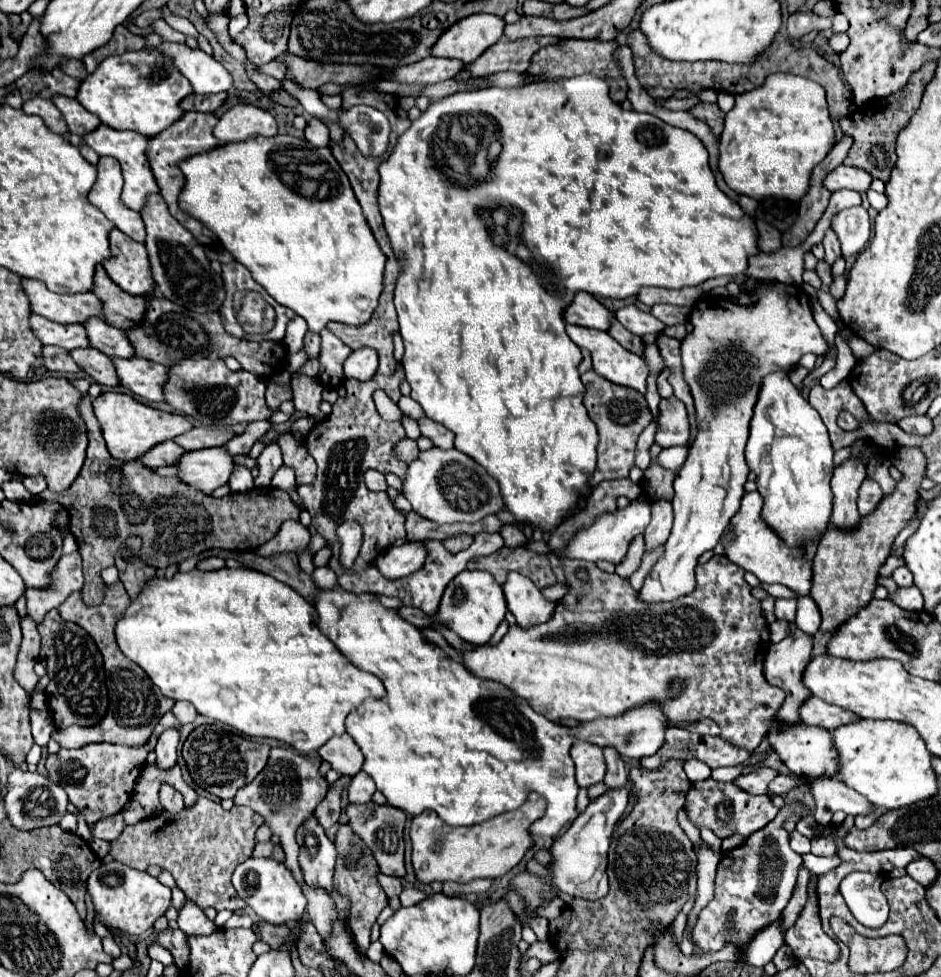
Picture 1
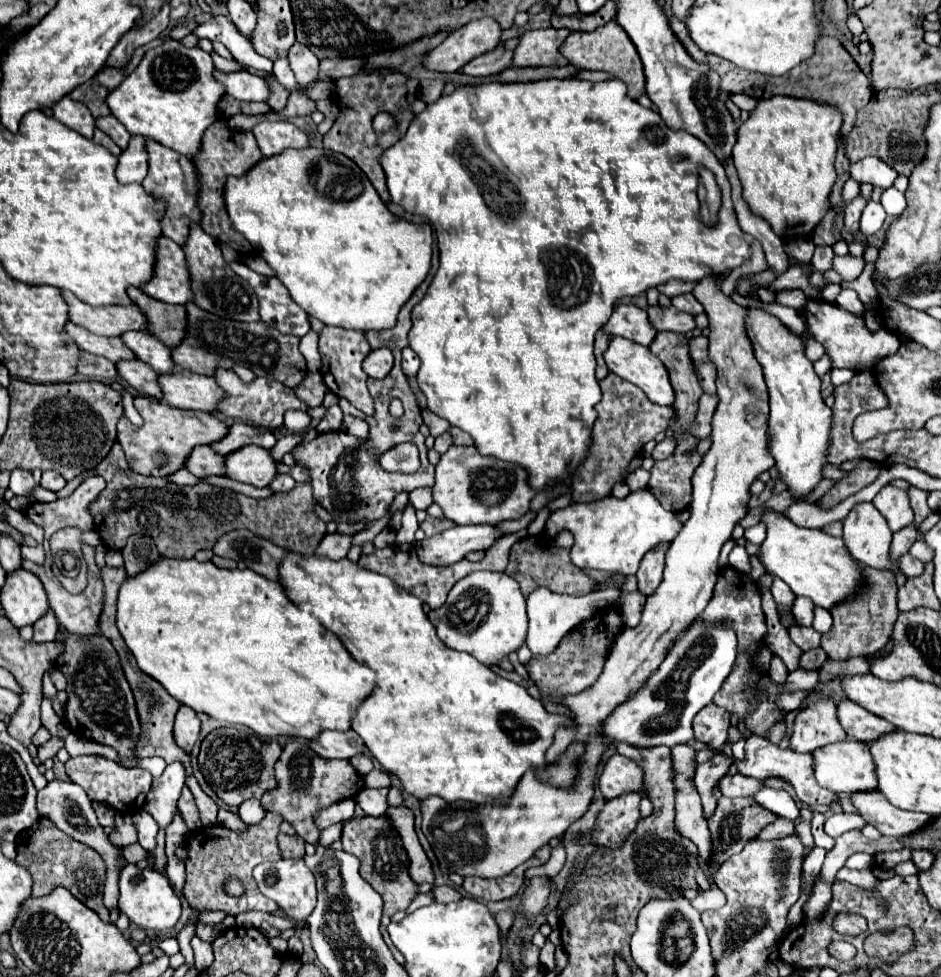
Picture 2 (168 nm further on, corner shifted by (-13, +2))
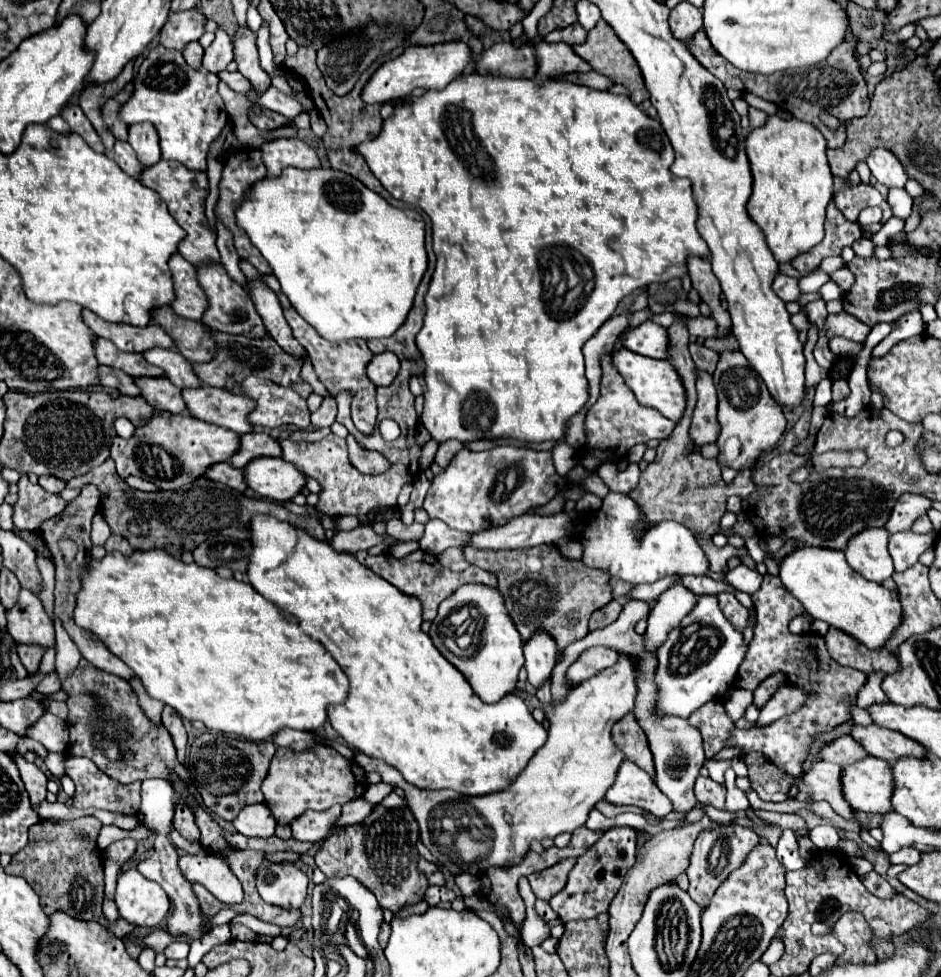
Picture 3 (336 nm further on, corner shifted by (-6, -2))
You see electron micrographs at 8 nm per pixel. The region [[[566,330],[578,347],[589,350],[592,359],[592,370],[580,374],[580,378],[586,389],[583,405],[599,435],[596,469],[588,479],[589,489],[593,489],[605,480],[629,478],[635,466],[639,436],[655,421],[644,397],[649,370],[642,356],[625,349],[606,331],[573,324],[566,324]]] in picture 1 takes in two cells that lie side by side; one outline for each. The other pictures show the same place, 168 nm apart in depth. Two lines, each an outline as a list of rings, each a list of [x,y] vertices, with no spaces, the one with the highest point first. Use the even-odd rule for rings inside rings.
[[[566,324],[567,334],[571,340],[580,348],[587,348],[591,354],[592,370],[604,379],[615,383],[616,385],[624,385],[635,389],[644,394],[646,391],[646,379],[649,376],[649,370],[642,356],[639,356],[625,347],[621,346],[618,341],[611,338],[606,331],[592,330],[589,327],[579,325]]]
[[[593,370],[580,374],[580,378],[586,389],[583,405],[591,421],[595,423],[599,435],[596,469],[591,479],[588,479],[589,489],[593,489],[605,480],[629,478],[631,469],[635,466],[639,436],[655,421],[655,416],[649,410],[647,400],[640,391],[611,383]]]

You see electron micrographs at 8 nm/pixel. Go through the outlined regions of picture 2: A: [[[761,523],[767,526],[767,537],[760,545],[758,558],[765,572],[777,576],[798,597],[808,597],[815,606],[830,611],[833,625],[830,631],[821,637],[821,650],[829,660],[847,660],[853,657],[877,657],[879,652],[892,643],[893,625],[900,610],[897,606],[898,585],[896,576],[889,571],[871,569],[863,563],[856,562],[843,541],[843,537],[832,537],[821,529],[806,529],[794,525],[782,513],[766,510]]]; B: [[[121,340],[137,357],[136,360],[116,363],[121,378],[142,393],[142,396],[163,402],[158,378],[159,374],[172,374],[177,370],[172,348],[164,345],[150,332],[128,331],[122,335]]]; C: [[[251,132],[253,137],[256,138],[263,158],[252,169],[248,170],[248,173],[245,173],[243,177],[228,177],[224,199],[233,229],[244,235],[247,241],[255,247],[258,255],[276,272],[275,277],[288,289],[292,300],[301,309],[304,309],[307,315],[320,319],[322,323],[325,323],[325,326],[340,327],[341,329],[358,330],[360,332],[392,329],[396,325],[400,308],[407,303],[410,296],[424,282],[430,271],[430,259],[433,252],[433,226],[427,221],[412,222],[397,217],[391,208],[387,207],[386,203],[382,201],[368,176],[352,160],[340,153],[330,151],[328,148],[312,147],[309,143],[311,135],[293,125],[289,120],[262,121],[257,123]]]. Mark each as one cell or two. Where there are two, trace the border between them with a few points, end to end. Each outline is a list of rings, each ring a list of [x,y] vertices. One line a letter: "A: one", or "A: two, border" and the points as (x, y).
A: two, border (857, 562), (861, 568), (864, 580), (862, 589), (856, 596), (836, 604), (829, 610)
B: two, border (136, 358), (147, 362), (159, 373)
C: two, border (311, 146), (306, 148), (287, 148), (278, 155), (263, 157)

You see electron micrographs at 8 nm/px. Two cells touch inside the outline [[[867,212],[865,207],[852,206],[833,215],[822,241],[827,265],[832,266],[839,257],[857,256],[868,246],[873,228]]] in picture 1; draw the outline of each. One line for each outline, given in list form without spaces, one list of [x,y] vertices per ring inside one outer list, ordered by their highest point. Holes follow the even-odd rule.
[[[862,206],[847,207],[833,215],[830,228],[837,234],[841,256],[857,256],[868,246],[873,234],[867,209]]]
[[[831,228],[828,229],[824,236],[822,247],[824,247],[823,261],[827,265],[832,266],[835,260],[841,256],[841,250],[840,243],[837,240],[837,234]]]

